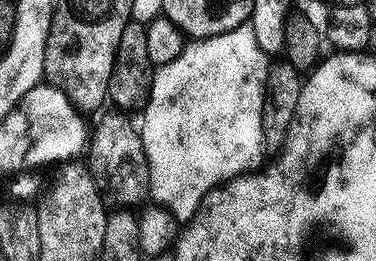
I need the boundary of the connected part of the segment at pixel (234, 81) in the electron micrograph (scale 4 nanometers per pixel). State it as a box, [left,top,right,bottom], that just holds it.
[139,25,270,221]

